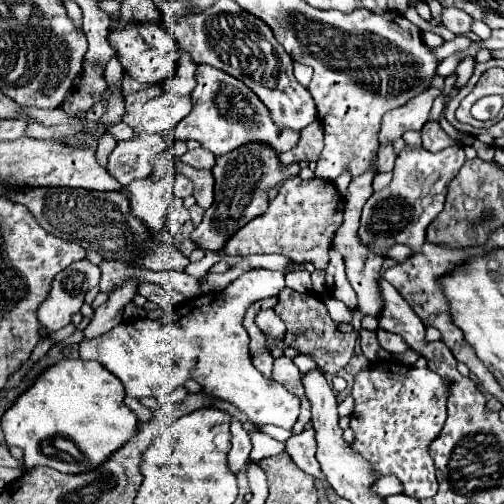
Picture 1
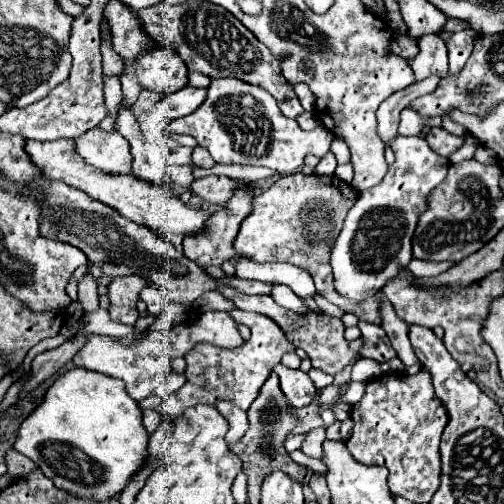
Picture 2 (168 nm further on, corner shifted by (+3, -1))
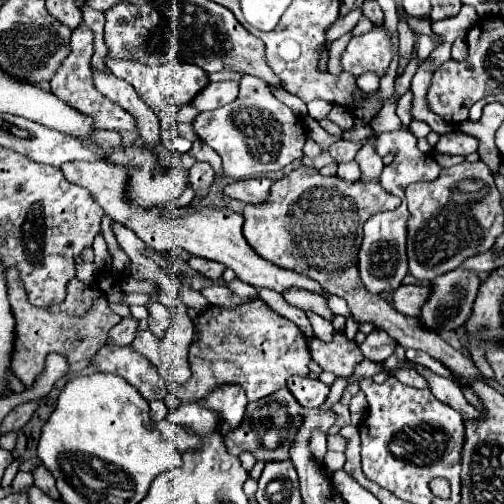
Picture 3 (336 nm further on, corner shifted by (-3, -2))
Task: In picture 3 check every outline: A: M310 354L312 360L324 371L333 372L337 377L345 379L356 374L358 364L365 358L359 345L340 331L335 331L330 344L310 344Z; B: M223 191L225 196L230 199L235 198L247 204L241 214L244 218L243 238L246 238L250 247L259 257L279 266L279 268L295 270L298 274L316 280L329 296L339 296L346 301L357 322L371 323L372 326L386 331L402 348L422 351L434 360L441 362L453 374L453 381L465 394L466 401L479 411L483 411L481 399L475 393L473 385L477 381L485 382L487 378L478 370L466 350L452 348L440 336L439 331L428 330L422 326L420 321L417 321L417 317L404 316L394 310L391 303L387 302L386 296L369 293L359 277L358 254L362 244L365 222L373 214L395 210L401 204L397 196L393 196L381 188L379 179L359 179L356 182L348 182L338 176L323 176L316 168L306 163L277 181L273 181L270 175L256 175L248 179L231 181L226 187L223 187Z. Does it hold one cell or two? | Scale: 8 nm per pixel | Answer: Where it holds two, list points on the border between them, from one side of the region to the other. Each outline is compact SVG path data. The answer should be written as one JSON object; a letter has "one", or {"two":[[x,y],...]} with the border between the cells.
{"A":"one","B":{"two":[[273,181],[269,195],[262,203],[249,203],[247,205]]}}

